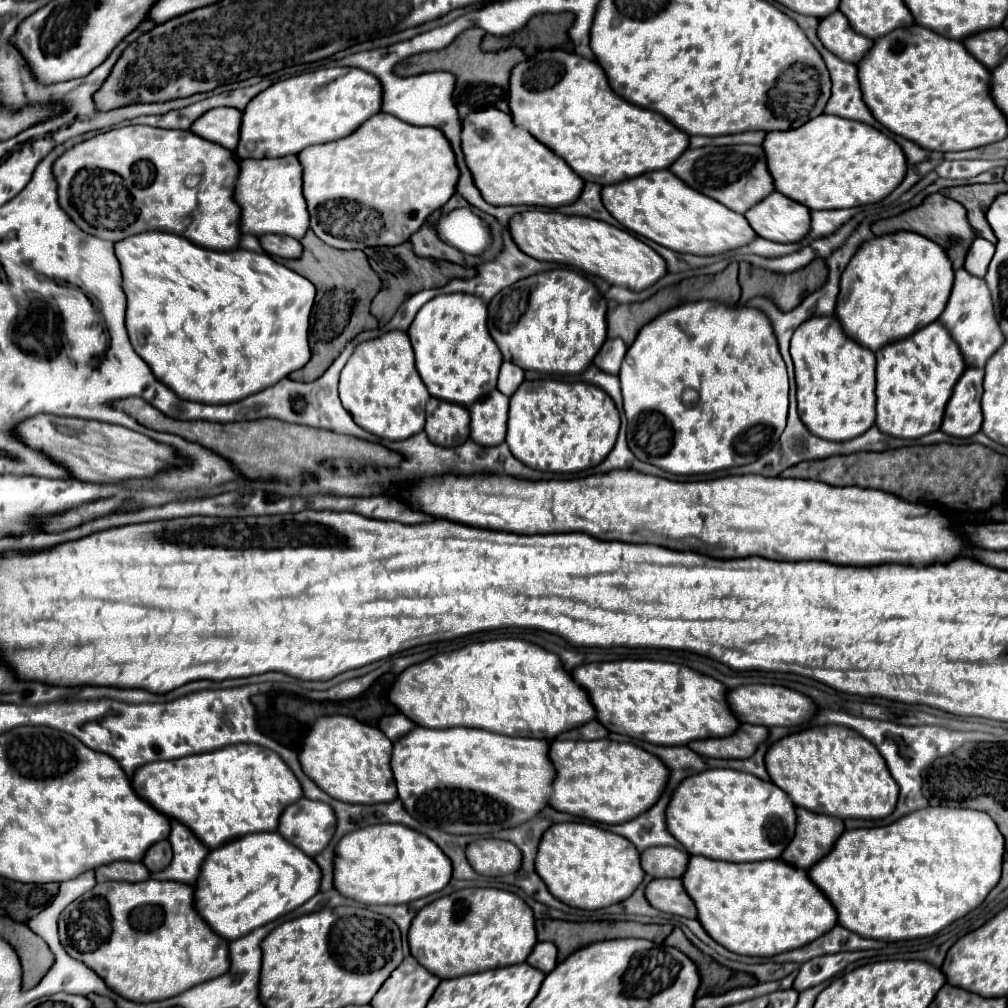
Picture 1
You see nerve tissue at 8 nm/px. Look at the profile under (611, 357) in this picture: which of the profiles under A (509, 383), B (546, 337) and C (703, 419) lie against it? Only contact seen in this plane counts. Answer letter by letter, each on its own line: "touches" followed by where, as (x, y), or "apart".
A: apart
B: touches (598, 350)
C: touches (622, 361)

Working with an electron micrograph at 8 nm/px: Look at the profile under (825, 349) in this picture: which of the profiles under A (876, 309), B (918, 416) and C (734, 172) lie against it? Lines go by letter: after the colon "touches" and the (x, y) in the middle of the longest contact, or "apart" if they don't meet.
A: touches (850, 336)
B: touches (875, 387)
C: apart

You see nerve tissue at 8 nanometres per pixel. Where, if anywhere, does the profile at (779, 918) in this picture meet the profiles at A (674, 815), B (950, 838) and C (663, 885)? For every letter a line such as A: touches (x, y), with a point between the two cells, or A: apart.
A: touches (733, 861)
B: touches (824, 895)
C: touches (689, 897)

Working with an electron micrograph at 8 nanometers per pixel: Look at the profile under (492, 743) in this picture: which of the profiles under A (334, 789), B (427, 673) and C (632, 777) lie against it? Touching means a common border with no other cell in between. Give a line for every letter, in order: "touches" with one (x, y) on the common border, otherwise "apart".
A: touches (392, 771)
B: touches (484, 730)
C: touches (554, 772)

